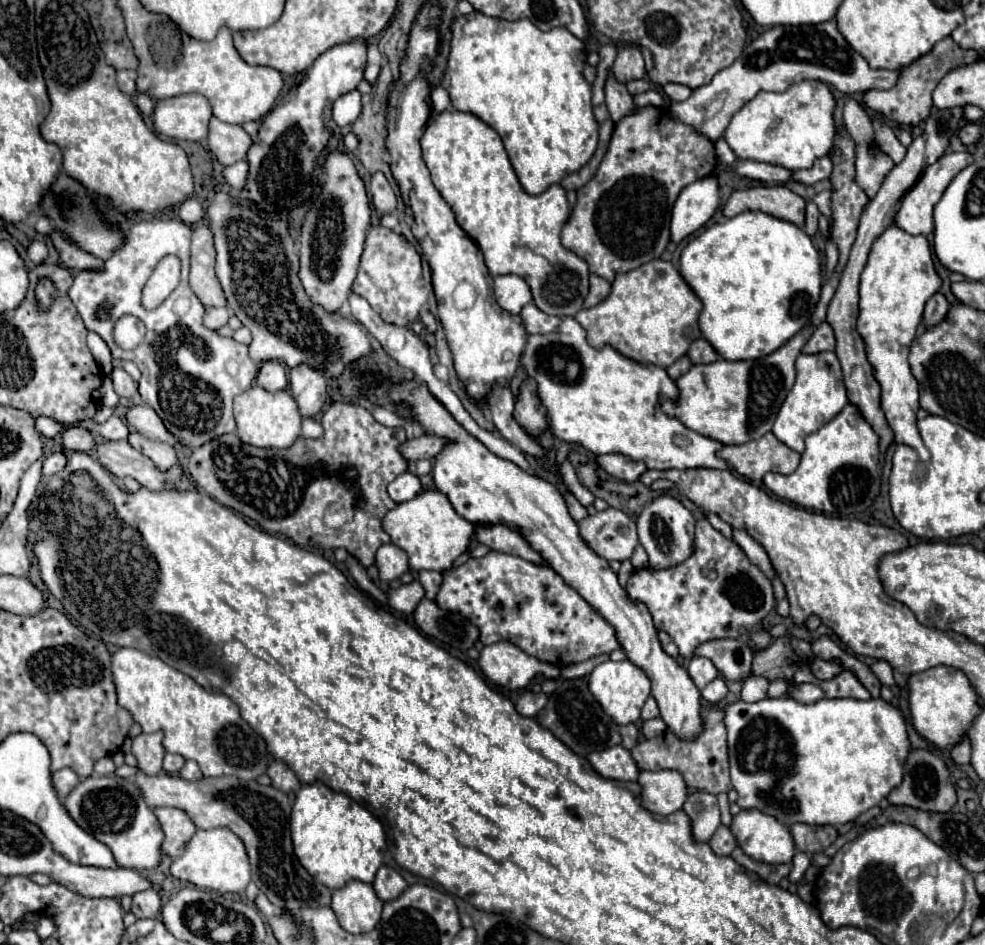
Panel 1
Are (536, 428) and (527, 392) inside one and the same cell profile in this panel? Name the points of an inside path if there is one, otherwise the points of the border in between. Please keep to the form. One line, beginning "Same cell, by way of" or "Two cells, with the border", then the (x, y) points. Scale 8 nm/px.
Same cell, by way of (528, 410)

